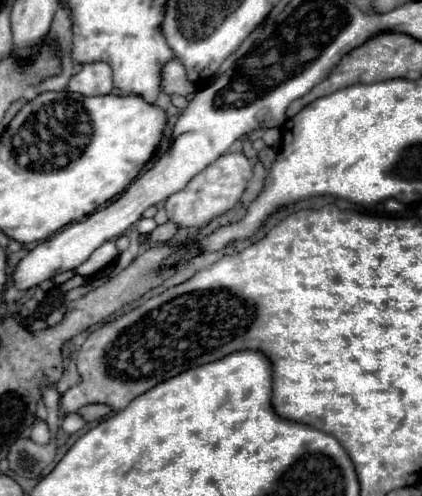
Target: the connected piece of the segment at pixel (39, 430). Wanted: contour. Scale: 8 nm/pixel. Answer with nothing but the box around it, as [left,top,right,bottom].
[32,423,50,445]

